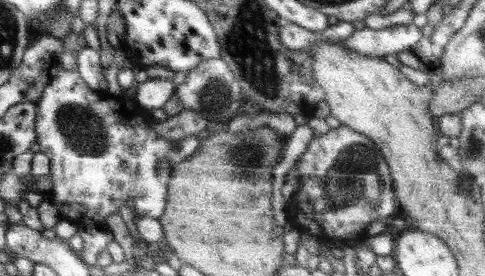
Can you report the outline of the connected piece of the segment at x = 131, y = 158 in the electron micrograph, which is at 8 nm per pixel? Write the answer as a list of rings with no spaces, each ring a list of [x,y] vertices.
[[[62,69],[54,77],[50,79],[50,82],[44,87],[42,96],[37,100],[37,113],[35,120],[35,138],[36,143],[40,146],[40,150],[43,154],[48,156],[50,160],[50,171],[47,178],[51,183],[49,193],[45,196],[45,199],[56,206],[58,211],[58,217],[61,221],[70,221],[72,224],[77,225],[79,228],[102,228],[106,227],[106,220],[112,214],[120,212],[122,206],[130,208],[134,213],[134,221],[136,217],[143,216],[152,219],[160,219],[160,214],[164,212],[164,198],[166,198],[166,182],[168,182],[168,176],[174,168],[182,163],[186,158],[189,158],[196,149],[199,148],[204,133],[192,134],[191,136],[184,136],[179,140],[169,140],[163,138],[158,131],[155,130],[154,122],[157,122],[157,112],[150,111],[140,106],[135,100],[128,100],[125,96],[107,95],[105,92],[94,90],[84,82],[84,79],[80,77],[80,73],[76,70],[65,70]]]

